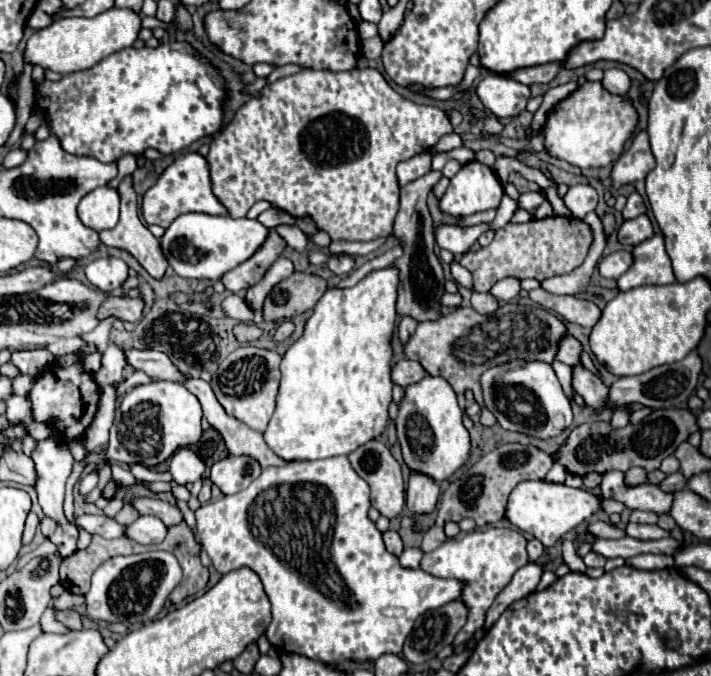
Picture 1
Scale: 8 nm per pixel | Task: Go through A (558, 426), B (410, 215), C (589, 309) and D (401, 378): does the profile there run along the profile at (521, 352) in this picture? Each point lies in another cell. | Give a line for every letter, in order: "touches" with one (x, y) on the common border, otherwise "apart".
A: touches (498, 365)
B: touches (432, 320)
C: touches (542, 307)
D: touches (419, 363)

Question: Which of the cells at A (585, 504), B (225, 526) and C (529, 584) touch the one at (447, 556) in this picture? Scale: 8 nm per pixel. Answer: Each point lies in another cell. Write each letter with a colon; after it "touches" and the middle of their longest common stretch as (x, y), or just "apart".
A: touches (518, 530)
B: touches (445, 578)
C: touches (500, 591)

